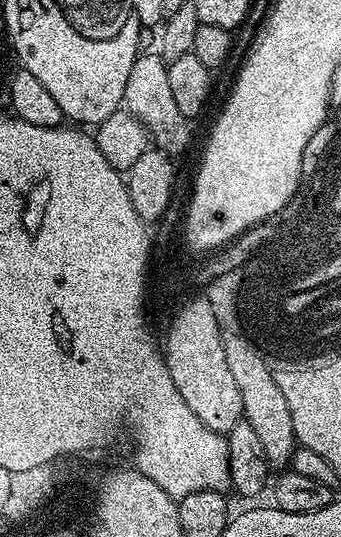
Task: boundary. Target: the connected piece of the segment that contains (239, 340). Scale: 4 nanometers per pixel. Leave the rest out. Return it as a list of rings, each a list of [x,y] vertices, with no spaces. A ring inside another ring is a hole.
[[[241,326],[228,327],[223,332],[226,361],[230,365],[230,373],[233,374],[234,381],[238,381],[238,391],[242,393],[243,422],[250,424],[254,433],[258,433],[269,468],[287,468],[292,462],[292,455],[296,452],[298,444],[294,433],[294,421],[290,421],[290,405],[286,405],[286,396],[282,393],[282,389],[278,389],[278,381],[274,381],[274,370],[269,375],[254,375],[250,369],[250,363],[254,367],[270,366],[265,352],[243,335]],[[257,353],[258,357],[256,357]]]

